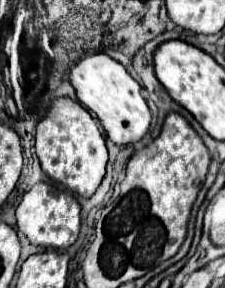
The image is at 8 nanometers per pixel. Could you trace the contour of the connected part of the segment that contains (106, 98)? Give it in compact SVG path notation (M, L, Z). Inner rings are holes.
M91 53L83 57L71 69L71 85L75 87L77 99L91 113L97 115L107 137L115 145L131 145L147 133L151 125L151 111L141 95L141 85L129 75L129 71L119 61L115 61L107 53Z

